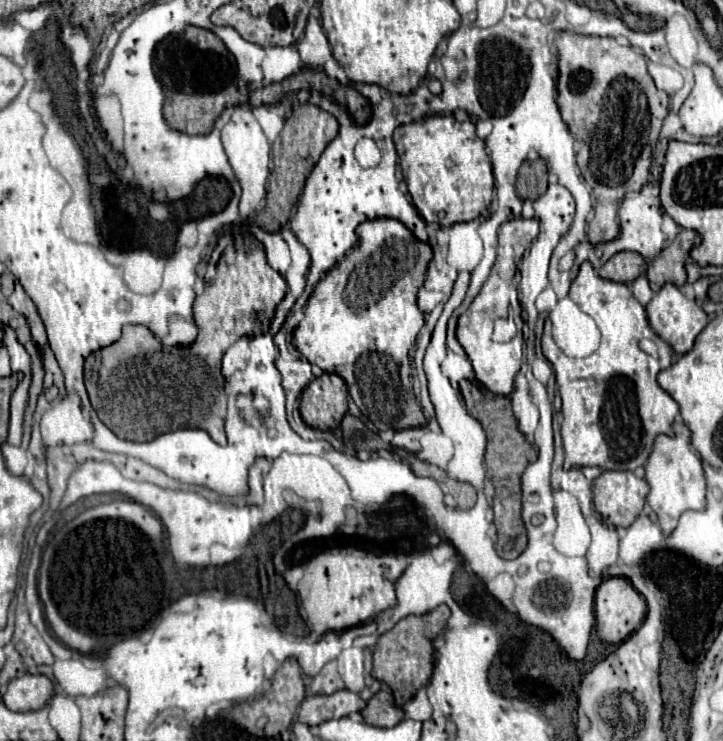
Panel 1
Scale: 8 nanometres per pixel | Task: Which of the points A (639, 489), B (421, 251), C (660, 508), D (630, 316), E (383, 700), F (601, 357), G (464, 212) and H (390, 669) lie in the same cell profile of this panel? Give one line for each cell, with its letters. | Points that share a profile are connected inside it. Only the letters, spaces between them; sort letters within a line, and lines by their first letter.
A
B
C
D F
E
G
H

